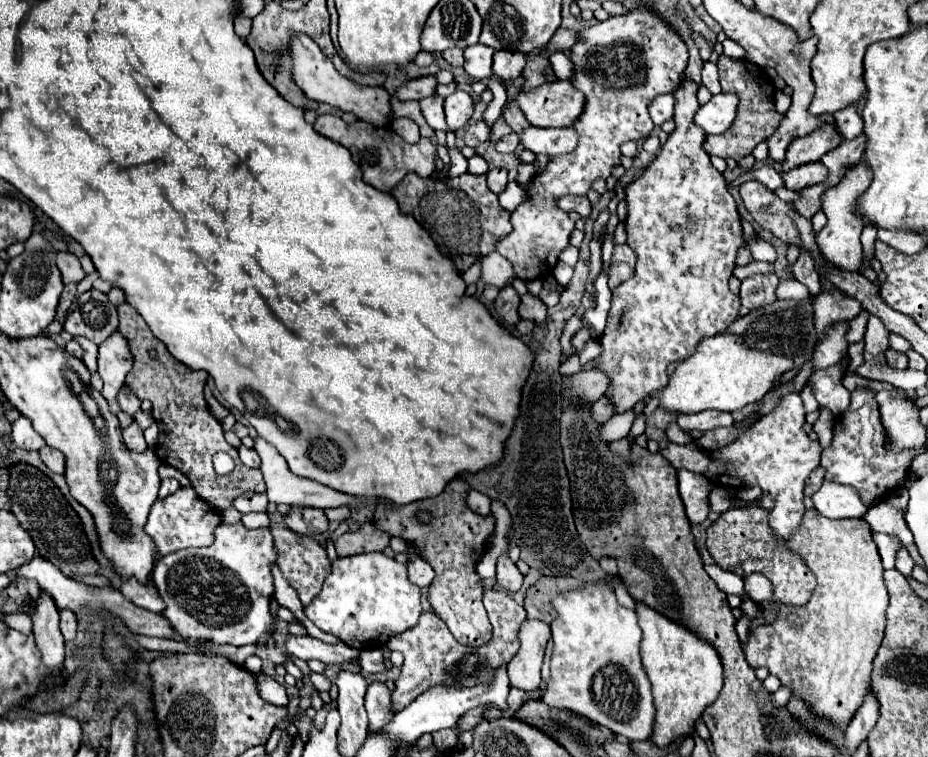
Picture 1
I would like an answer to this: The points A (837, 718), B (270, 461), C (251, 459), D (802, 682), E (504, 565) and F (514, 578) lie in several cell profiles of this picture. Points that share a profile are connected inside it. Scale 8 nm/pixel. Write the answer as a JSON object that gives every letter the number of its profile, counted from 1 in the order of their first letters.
{"A":1,"B":2,"C":3,"D":1,"E":4,"F":4}

